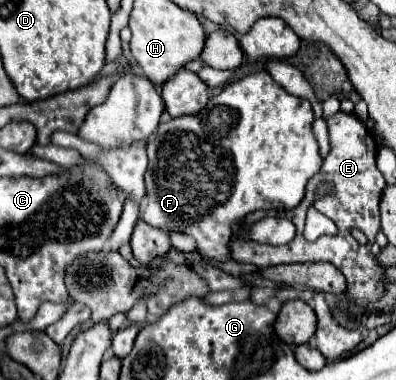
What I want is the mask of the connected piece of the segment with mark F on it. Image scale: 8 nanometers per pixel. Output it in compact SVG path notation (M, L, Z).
M265 70L247 74L245 78L223 86L223 90L213 96L203 110L159 124L155 136L147 140L147 204L141 220L169 234L189 234L195 238L199 254L215 258L219 262L227 262L227 244L233 236L231 228L235 224L239 224L249 212L255 210L293 210L305 196L309 178L313 178L313 174L321 170L323 158L311 134L311 122L311 102L289 94Z

